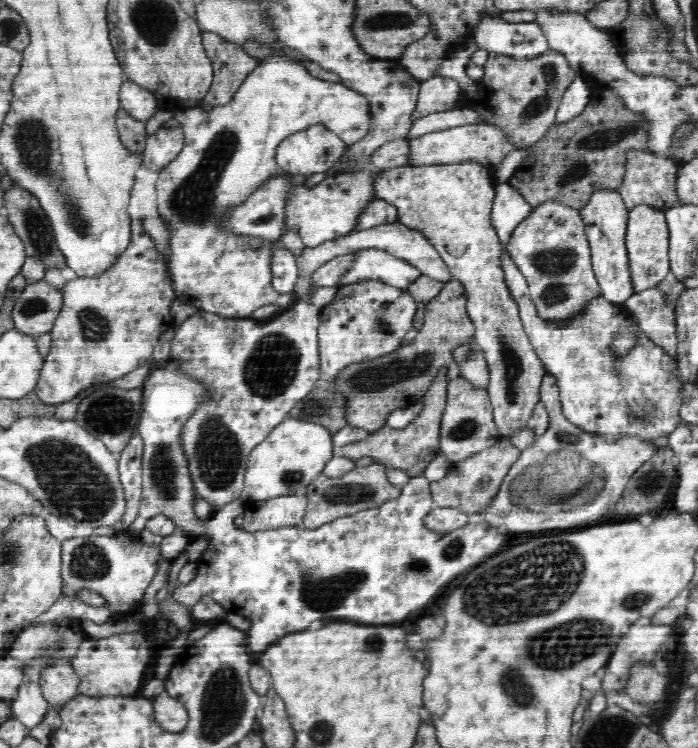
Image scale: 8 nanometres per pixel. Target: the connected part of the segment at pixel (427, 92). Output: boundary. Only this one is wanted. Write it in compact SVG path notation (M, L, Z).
M436 76L420 83L418 106L413 120L432 112L454 109L460 98L461 88L454 78Z

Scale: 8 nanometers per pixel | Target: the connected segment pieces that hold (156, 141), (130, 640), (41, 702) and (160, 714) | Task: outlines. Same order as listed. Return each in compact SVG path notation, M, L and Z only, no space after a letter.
M172 118L153 135L146 136L147 146L143 152L143 165L152 172L160 172L172 162L185 145L183 126Z
M139 632L118 634L110 638L100 638L100 640L87 637L73 657L74 664L78 664L78 672L82 672L77 692L94 698L139 695L144 682L142 668L146 668L150 658L152 654L150 654L148 641Z
M24 682L17 690L16 698L11 703L11 716L19 720L30 730L40 724L49 704L43 698L42 687L39 683Z
M166 691L151 699L154 707L156 721L166 732L179 732L186 728L186 707Z

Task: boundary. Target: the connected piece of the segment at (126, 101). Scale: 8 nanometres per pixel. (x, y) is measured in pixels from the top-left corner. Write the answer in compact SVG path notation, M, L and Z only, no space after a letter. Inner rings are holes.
M129 79L119 90L119 104L132 118L140 121L152 118L160 109L153 92Z

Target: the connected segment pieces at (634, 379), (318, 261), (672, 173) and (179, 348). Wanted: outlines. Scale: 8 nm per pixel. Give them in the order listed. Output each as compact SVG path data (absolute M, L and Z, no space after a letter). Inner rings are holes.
M496 183L490 222L498 235L499 246L502 246L503 278L519 307L523 328L538 359L558 383L565 419L589 432L605 434L609 440L620 438L622 434L631 434L650 442L668 437L681 424L682 381L678 380L677 361L643 334L624 303L612 304L601 295L590 302L585 315L574 321L551 324L538 317L526 277L508 253L508 242L514 228L528 218L533 209L510 183ZM627 329L638 335L638 342L625 354L626 358L617 358L612 353L613 335Z
M398 220L392 222L392 224L372 226L372 228L360 230L360 232L354 230L348 235L329 240L328 243L322 243L320 246L305 248L302 250L302 254L295 256L295 261L298 264L298 270L304 276L304 280L308 282L308 290L310 290L310 276L325 262L342 255L348 255L349 253L369 248L386 251L399 259L404 259L418 268L422 274L430 276L434 280L442 281L444 284L452 278L448 265L441 259L437 249L433 247L428 237L420 229L404 225Z
M628 150L625 164L626 176L624 176L624 182L622 182L619 192L625 201L626 208L630 210L635 205L648 204L666 212L672 206L681 205L675 196L677 170L679 168L673 160L658 159L656 156L641 150Z
M303 297L300 300L294 300L288 309L284 309L284 314L277 314L270 318L268 324L256 322L256 320L244 320L244 318L222 318L218 314L210 314L200 310L187 320L184 320L180 327L175 328L176 335L170 342L170 357L172 362L178 365L178 371L187 378L197 380L203 386L203 400L199 402L198 408L194 410L183 422L182 429L180 429L180 444L179 448L182 454L186 455L187 466L190 469L190 476L194 483L194 488L197 494L204 500L208 500L213 506L213 514L220 512L226 504L230 504L232 500L238 500L245 485L245 472L247 469L247 462L250 452L261 444L270 435L272 428L277 425L284 418L289 416L289 412L296 406L300 399L308 396L314 388L321 375L321 361L319 360L318 350L318 328L320 325L321 310L312 305L308 297Z

